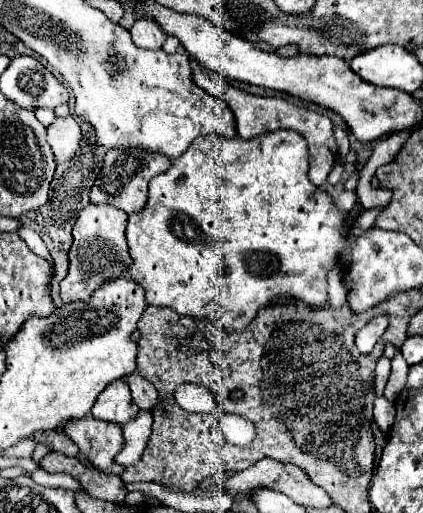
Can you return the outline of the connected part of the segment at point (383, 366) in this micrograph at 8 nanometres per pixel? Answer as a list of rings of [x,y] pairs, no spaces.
[[[382,356],[376,366],[376,396],[384,396],[384,386],[388,382],[388,376],[390,376],[390,360]]]

